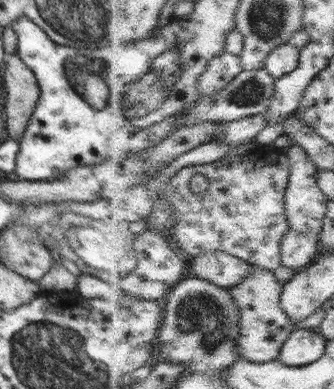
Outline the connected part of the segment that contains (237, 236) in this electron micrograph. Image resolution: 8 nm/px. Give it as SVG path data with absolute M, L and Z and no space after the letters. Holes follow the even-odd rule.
M272 143L265 147L259 144L245 156L234 154L212 164L188 166L181 170L166 187L166 196L177 214L177 227L172 236L176 249L188 260L205 252L225 251L269 270L279 268L283 261L284 239L290 230L287 199L292 180L291 162L287 150ZM199 173L208 179L209 187L205 194L194 195L191 180Z

